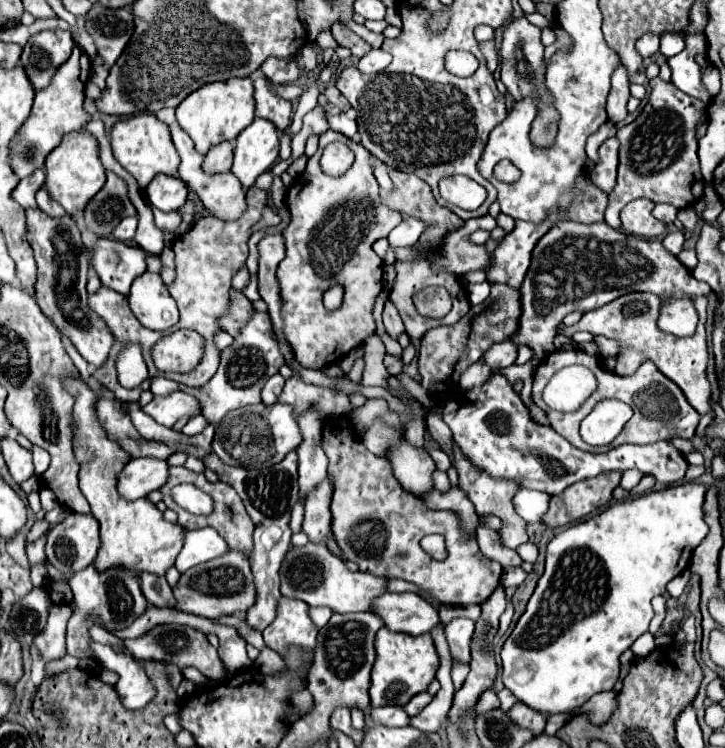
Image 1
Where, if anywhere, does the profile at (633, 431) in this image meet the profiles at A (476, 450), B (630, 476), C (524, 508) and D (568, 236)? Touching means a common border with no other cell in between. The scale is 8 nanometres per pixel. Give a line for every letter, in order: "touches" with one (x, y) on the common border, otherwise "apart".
A: touches (603, 451)
B: apart
C: apart
D: touches (545, 358)

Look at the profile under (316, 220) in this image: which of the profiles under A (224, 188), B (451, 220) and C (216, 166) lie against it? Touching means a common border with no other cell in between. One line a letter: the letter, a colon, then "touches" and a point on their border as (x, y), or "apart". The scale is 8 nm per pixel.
A: apart
B: touches (393, 208)
C: apart

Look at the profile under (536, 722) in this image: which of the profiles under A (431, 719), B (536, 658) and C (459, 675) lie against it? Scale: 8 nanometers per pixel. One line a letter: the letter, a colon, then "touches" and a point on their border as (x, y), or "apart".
A: apart
B: touches (534, 708)
C: apart

